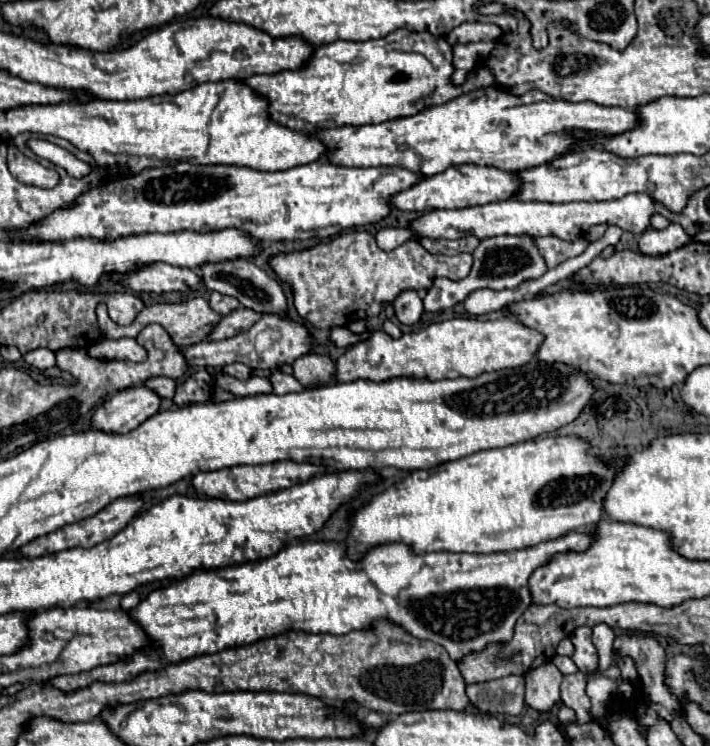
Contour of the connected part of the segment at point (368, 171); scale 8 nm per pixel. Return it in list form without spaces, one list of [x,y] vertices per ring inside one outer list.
[[[317,160],[317,164],[305,164],[305,168],[289,168],[285,172],[259,172],[245,166],[201,166],[189,162],[177,162],[163,168],[147,168],[137,176],[113,180],[105,188],[95,188],[81,196],[77,208],[69,212],[55,212],[41,224],[41,228],[29,228],[29,232],[9,232],[11,240],[29,240],[29,236],[41,236],[41,240],[71,240],[71,238],[99,238],[115,240],[117,236],[147,234],[147,232],[209,232],[217,228],[245,228],[259,240],[309,240],[309,238],[333,238],[349,228],[369,226],[387,218],[393,210],[391,198],[397,192],[409,190],[421,182],[421,174],[405,170],[401,166],[379,168],[347,168],[329,164],[329,160]]]

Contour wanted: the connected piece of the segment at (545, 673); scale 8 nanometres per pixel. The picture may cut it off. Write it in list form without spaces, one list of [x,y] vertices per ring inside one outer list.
[[[553,662],[541,664],[533,672],[525,674],[525,704],[537,712],[549,712],[559,698],[561,672]]]

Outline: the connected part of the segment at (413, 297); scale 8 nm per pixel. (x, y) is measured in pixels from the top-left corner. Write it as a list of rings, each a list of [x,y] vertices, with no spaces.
[[[413,290],[403,292],[393,302],[393,306],[395,306],[395,316],[401,324],[415,324],[421,318],[421,312],[423,312],[423,302],[417,296],[417,292],[413,292]]]

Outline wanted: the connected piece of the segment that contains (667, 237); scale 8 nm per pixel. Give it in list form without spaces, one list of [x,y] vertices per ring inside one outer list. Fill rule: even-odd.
[[[669,224],[665,230],[649,228],[639,240],[639,250],[647,256],[663,256],[691,242],[691,236],[685,236],[685,230],[679,224]]]

